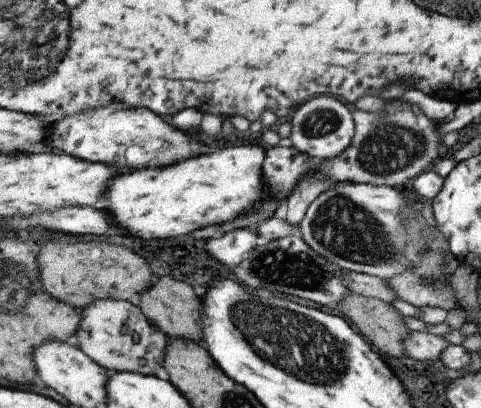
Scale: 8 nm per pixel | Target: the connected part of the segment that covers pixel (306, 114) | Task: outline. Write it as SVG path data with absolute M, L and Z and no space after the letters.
M317 95L299 105L289 119L291 135L286 143L315 161L333 159L343 153L355 135L355 125L349 105L343 105L331 95Z

